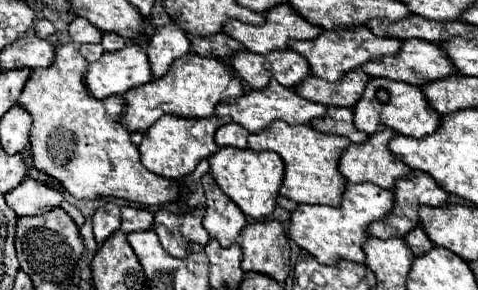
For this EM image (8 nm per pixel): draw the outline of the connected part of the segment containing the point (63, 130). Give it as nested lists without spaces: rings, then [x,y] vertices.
[[[58,44],[56,46],[56,60],[48,68],[38,68],[28,78],[18,104],[26,106],[26,110],[32,114],[34,122],[30,128],[30,148],[34,166],[48,176],[56,178],[74,198],[94,200],[100,196],[112,196],[112,198],[124,198],[138,204],[166,204],[176,202],[180,196],[186,196],[188,190],[182,182],[158,176],[150,170],[146,170],[140,162],[138,146],[132,144],[130,136],[132,132],[122,124],[122,114],[126,110],[126,100],[122,96],[110,96],[106,100],[94,98],[84,82],[88,70],[88,62],[80,56],[76,44]]]

